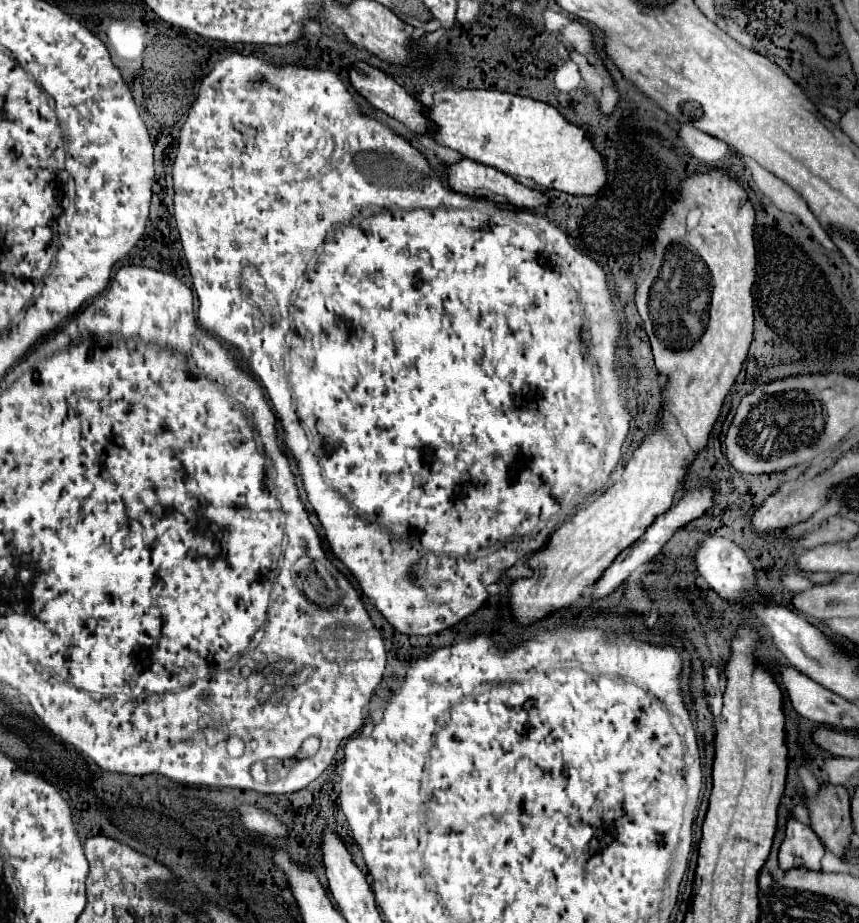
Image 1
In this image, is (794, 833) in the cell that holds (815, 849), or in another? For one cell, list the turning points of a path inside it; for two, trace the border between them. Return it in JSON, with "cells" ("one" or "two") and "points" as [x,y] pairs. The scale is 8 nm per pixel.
{"cells":"one","points":[[807,835]]}

